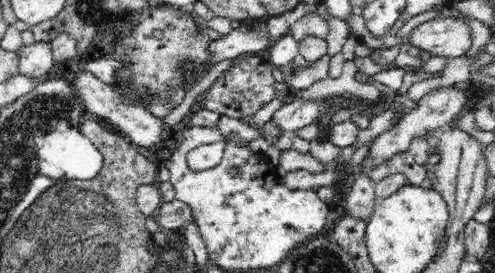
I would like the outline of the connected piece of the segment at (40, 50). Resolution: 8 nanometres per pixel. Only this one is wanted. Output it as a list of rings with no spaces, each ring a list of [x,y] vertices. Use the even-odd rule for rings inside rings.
[[[46,41],[34,42],[18,49],[18,73],[24,76],[40,77],[54,67],[52,44]]]

